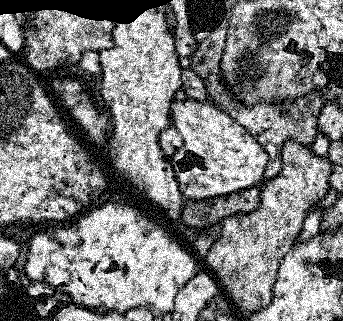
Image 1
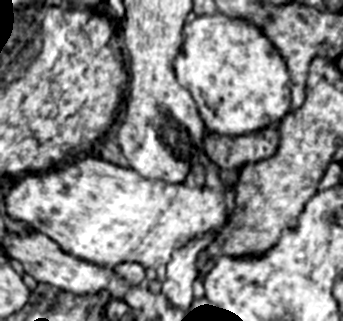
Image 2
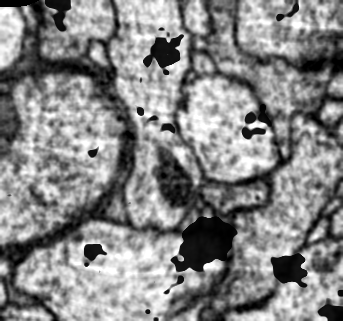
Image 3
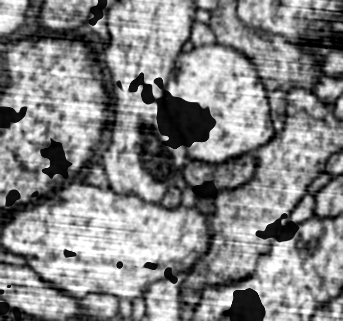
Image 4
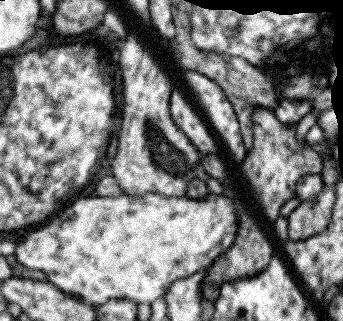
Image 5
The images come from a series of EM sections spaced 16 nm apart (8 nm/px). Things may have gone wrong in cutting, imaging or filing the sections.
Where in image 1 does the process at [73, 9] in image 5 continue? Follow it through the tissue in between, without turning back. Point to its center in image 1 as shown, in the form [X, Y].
[58, 32]

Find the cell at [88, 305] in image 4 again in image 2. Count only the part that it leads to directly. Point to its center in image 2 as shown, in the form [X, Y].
[135, 273]

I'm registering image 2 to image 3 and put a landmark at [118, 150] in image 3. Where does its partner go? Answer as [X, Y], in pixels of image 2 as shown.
[114, 98]

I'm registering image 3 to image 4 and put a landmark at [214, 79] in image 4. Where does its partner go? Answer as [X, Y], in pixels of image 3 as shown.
[220, 108]

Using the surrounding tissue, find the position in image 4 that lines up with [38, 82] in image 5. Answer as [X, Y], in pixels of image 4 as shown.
[30, 72]

